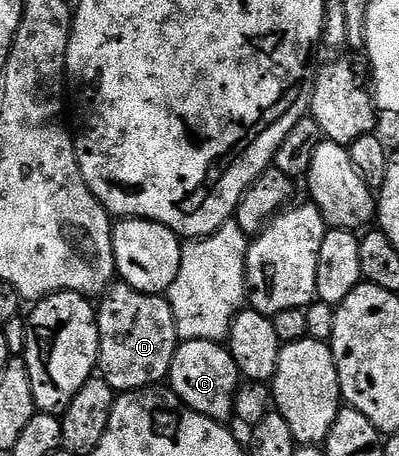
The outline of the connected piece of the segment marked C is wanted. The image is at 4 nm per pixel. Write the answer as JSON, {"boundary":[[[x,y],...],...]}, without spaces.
{"boundary":[[[186,340],[177,347],[170,362],[167,383],[170,391],[190,410],[211,420],[228,422],[234,416],[236,391],[240,389],[242,377],[231,352],[223,343],[214,340]]]}

